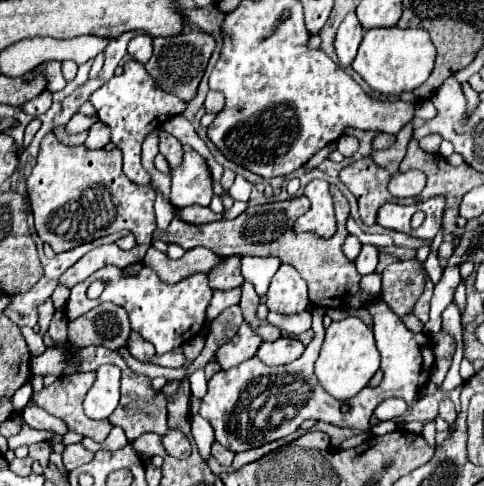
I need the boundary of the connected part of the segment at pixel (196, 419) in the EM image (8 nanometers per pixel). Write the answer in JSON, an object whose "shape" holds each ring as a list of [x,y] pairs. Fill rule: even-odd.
{"shape":[[[193,415],[191,417],[191,429],[193,429],[193,439],[197,443],[197,449],[199,449],[199,455],[203,457],[203,461],[209,461],[211,453],[211,445],[213,445],[213,429],[209,427],[209,423],[201,417],[201,415]]]}

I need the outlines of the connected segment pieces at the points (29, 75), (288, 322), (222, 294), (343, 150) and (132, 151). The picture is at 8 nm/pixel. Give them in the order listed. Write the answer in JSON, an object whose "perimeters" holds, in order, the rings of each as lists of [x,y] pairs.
{"perimeters":[[[[47,61],[47,63],[43,63],[43,65],[39,65],[39,67],[31,69],[31,71],[27,71],[27,73],[23,75],[23,81],[33,81],[33,79],[39,77],[39,75],[45,77],[47,89],[49,89],[51,93],[53,93],[53,91],[61,91],[61,89],[67,85],[67,81],[65,81],[65,77],[63,77],[63,73],[61,73],[61,61]]],[[[269,311],[267,320],[269,323],[279,327],[282,332],[286,332],[292,336],[298,336],[309,330],[312,325],[312,315],[308,311],[294,315],[282,315]]],[[[237,287],[228,291],[217,290],[213,292],[211,302],[206,310],[206,320],[212,321],[223,309],[238,304],[242,288]]],[[[343,135],[339,141],[337,141],[337,151],[343,155],[343,157],[351,157],[359,147],[359,141],[355,137],[349,137],[349,135]]],[[[127,61],[123,73],[111,77],[103,87],[99,87],[89,101],[97,109],[99,119],[111,127],[111,141],[123,151],[123,171],[137,185],[149,185],[149,173],[141,164],[141,141],[147,133],[163,125],[169,117],[181,115],[187,109],[187,103],[155,85],[145,67],[137,61]]]]}

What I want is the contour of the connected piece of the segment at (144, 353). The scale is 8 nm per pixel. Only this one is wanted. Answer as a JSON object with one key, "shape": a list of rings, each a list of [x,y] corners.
{"shape":[[[133,331],[129,337],[129,353],[141,363],[147,363],[155,355],[155,347],[149,341],[145,341],[139,333]]]}

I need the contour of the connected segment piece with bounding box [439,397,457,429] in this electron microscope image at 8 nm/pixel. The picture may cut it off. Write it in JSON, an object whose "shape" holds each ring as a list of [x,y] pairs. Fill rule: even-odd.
{"shape":[[[447,397],[439,403],[439,415],[451,425],[451,429],[453,429],[453,423],[455,423],[455,417],[457,417],[457,411],[455,411],[455,407],[453,407],[453,401],[449,401]]]}

